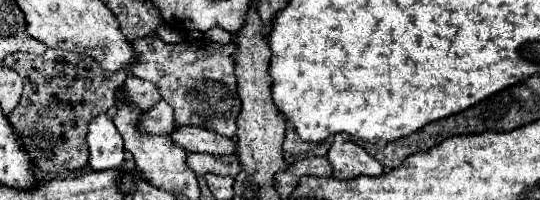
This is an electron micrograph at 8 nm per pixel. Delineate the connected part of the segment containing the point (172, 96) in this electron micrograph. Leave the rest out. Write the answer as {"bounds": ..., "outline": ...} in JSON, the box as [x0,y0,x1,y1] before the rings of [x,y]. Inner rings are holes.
{"bounds":[130,35,240,137],"outline":[[[148,35],[132,43],[136,51],[136,63],[130,73],[152,81],[164,101],[174,107],[178,125],[196,125],[212,129],[224,137],[236,135],[236,113],[240,111],[240,99],[236,93],[236,75],[234,75],[234,51],[236,45],[218,45],[218,43],[164,43],[162,39]]]}

